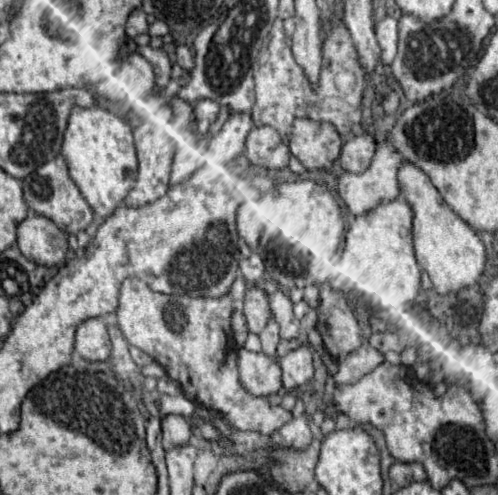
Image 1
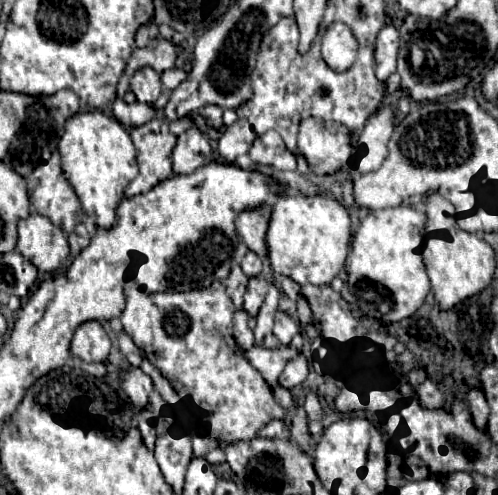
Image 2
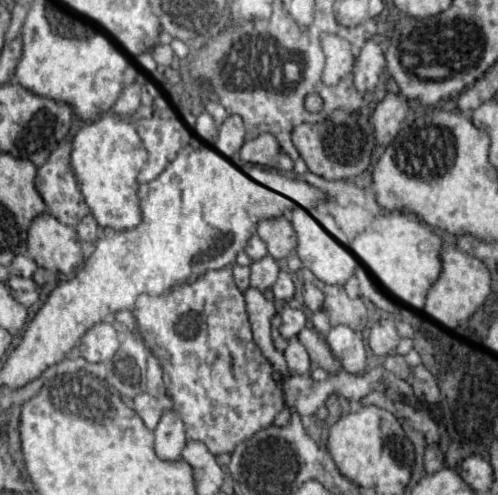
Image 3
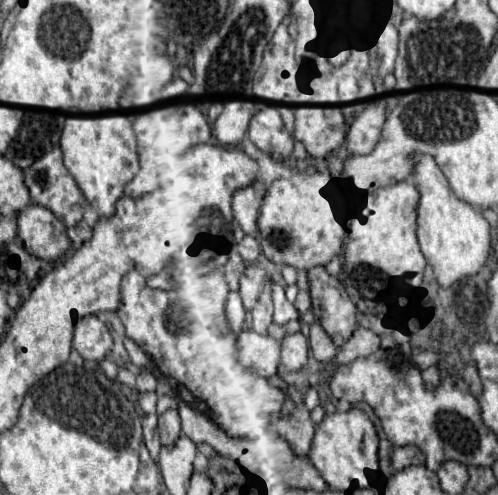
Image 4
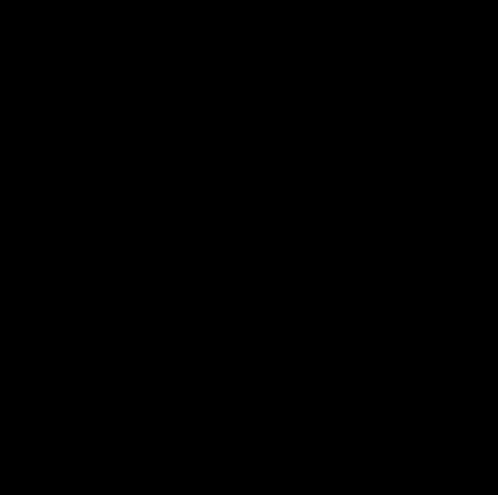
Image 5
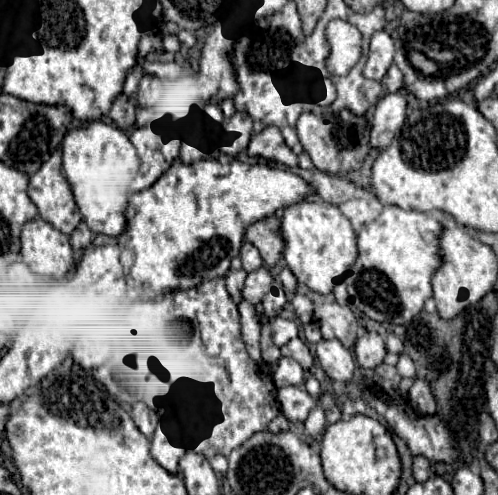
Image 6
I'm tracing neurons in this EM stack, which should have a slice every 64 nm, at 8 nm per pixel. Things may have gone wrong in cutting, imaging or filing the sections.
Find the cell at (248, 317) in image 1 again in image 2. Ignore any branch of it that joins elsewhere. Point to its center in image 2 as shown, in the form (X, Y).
(255, 296)

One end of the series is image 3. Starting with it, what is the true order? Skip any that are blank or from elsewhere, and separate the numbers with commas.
3, 6, 2, 4, 1

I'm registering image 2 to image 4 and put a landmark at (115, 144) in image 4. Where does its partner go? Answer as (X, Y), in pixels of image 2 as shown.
(113, 150)

